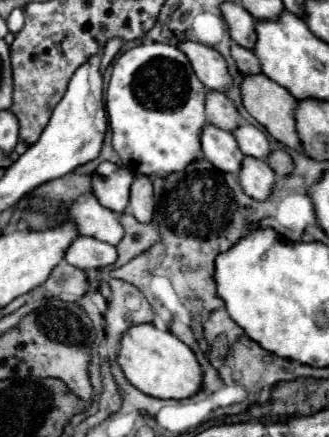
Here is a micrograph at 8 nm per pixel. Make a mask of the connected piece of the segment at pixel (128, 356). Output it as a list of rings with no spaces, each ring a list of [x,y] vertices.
[[[139,324],[137,328],[129,328],[129,332],[125,332],[123,340],[121,340],[121,352],[117,356],[117,362],[121,364],[127,380],[137,388],[141,390],[143,394],[147,396],[153,396],[153,398],[163,398],[163,400],[183,400],[183,398],[191,398],[195,396],[199,390],[203,390],[203,368],[201,364],[197,362],[193,350],[183,344],[179,338],[175,338],[171,332],[165,332],[165,330],[159,330],[155,328],[153,324]]]

